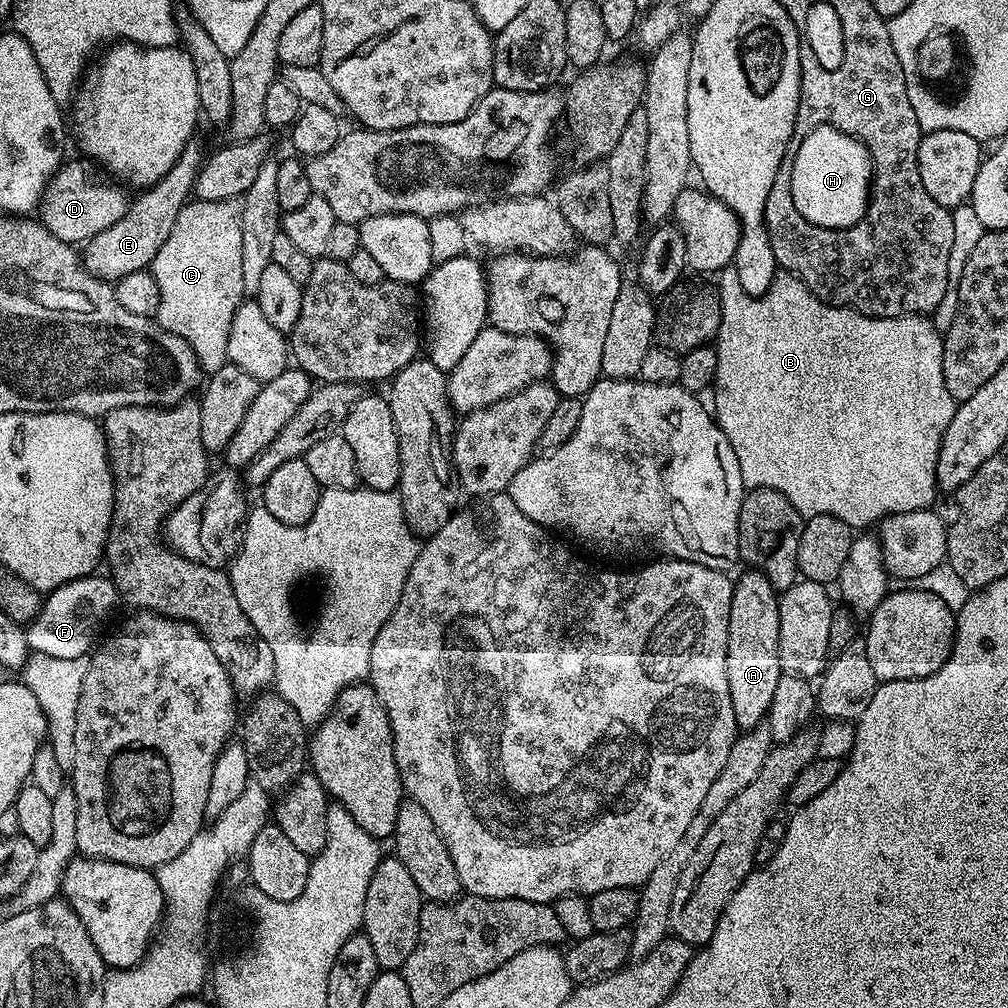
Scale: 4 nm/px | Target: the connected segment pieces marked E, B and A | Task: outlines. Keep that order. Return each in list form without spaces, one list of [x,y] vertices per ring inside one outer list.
[[[189,142],[182,150],[168,173],[151,188],[141,191],[140,196],[128,205],[128,212],[114,226],[106,226],[102,234],[87,241],[82,248],[84,268],[100,280],[115,282],[126,274],[143,272],[151,265],[154,254],[162,250],[162,242],[170,238],[170,230],[174,230],[174,222],[178,222],[178,214],[185,204],[189,203],[196,187],[196,175],[204,165],[206,156],[204,148],[197,142]]]
[[[735,266],[723,268],[718,273],[718,280],[722,322],[714,341],[718,354],[718,370],[714,391],[711,393],[716,403],[714,422],[720,427],[720,432],[726,434],[726,442],[730,442],[734,458],[738,458],[738,470],[742,470],[745,489],[774,488],[790,498],[801,516],[833,516],[854,530],[867,529],[864,528],[867,524],[875,525],[885,516],[893,516],[896,512],[923,512],[931,509],[938,497],[936,463],[940,457],[940,443],[958,407],[958,401],[952,397],[950,390],[946,390],[946,378],[942,378],[944,338],[933,321],[924,314],[878,318],[856,312],[852,308],[837,308],[834,304],[819,300],[797,276],[785,271],[777,274],[770,290],[761,296],[751,296],[742,288]]]
[[[744,570],[739,577],[735,577],[732,585],[732,601],[730,602],[730,630],[728,631],[728,653],[726,654],[726,678],[730,682],[730,702],[734,702],[734,718],[736,719],[736,727],[740,730],[747,730],[750,728],[759,728],[765,723],[770,706],[774,702],[774,690],[778,687],[778,682],[782,675],[780,666],[780,647],[778,646],[778,618],[780,617],[780,596],[778,589],[768,581],[766,577],[755,570]]]

